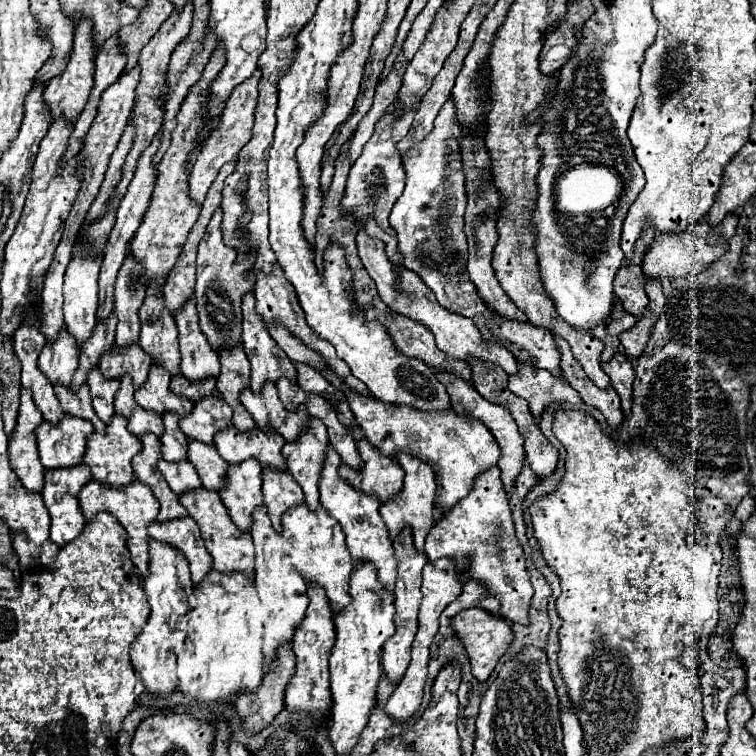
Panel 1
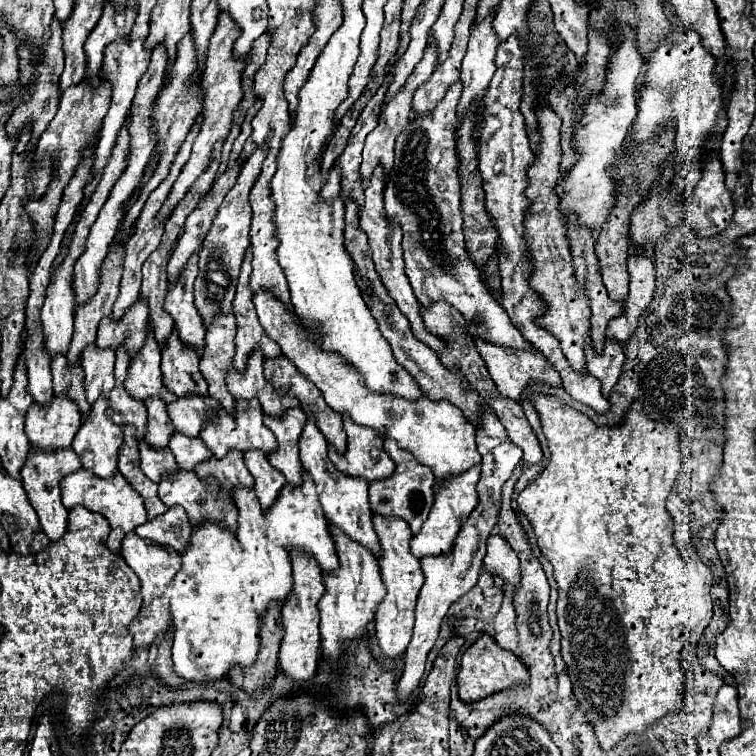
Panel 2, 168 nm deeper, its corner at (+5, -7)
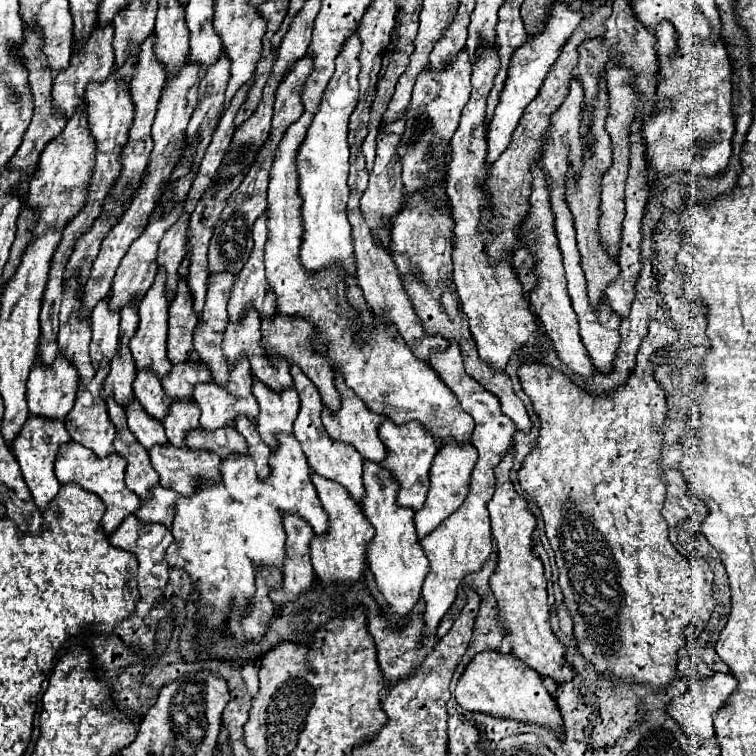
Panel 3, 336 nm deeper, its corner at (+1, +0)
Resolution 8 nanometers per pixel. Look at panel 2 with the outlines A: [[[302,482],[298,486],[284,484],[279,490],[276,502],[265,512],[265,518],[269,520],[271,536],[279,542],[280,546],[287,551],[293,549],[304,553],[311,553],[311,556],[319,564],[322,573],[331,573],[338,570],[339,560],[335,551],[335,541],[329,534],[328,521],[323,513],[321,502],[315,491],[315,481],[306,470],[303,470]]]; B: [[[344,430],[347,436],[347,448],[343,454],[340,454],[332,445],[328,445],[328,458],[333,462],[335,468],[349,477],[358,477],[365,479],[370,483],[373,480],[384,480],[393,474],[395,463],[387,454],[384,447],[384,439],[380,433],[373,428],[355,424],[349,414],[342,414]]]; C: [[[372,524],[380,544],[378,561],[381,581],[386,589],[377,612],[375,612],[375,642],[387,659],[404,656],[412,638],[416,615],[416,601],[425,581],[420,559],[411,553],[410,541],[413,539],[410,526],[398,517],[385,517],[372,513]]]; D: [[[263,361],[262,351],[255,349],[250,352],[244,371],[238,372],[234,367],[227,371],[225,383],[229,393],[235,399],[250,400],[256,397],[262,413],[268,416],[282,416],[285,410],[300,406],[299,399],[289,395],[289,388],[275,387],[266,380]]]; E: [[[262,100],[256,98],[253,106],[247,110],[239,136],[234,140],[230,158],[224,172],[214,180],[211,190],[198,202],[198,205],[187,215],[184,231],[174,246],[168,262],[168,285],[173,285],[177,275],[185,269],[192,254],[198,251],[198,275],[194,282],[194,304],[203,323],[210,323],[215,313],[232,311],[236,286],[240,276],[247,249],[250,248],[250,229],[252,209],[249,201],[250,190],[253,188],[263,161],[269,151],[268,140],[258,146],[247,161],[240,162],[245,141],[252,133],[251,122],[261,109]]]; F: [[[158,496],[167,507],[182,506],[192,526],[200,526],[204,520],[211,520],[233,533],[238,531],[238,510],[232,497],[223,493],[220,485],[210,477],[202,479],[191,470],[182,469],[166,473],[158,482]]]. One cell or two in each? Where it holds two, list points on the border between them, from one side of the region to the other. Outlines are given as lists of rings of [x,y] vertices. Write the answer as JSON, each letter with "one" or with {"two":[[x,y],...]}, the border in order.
{"A":"one","B":"one","C":"one","D":"one","E":{"two":[[243,164],[235,182],[224,195],[198,251]]},"F":"one"}

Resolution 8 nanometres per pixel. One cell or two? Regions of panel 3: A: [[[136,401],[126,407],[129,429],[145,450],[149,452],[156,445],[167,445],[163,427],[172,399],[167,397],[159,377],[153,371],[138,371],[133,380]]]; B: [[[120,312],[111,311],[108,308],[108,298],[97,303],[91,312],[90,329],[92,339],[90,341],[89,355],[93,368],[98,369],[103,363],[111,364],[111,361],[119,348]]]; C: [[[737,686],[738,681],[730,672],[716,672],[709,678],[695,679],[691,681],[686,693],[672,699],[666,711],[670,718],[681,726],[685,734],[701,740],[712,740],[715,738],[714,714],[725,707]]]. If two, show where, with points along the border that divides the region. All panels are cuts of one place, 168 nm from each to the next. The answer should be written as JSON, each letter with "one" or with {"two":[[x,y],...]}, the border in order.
{"A":{"two":[[136,401],[148,412],[161,422]]},"B":"one","C":"one"}

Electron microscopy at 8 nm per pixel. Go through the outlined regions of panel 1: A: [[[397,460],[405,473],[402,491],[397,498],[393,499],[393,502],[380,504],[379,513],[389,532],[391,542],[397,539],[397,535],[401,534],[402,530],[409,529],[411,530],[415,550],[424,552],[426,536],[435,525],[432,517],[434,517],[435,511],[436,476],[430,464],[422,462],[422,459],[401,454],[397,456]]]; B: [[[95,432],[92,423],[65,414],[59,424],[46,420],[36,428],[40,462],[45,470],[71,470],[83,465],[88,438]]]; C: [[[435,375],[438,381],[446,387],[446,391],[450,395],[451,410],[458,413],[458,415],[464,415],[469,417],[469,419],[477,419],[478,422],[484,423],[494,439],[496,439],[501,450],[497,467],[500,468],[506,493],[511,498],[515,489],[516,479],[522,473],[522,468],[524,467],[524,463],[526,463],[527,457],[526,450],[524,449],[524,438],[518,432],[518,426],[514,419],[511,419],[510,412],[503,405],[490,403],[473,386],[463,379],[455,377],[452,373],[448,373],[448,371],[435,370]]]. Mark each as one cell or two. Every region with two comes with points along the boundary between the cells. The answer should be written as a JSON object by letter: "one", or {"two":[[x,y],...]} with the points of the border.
{"A":"one","B":"one","C":"one"}

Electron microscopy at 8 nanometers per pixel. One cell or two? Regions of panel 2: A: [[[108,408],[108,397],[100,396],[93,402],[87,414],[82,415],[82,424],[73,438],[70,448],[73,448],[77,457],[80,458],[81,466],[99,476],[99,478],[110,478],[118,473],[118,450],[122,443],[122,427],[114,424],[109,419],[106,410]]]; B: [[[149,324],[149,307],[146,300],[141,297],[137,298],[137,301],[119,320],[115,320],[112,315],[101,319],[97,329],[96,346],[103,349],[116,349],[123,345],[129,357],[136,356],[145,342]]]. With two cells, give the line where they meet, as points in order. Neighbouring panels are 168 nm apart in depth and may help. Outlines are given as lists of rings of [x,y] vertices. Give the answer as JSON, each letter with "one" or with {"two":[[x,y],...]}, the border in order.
{"A":"one","B":"one"}

